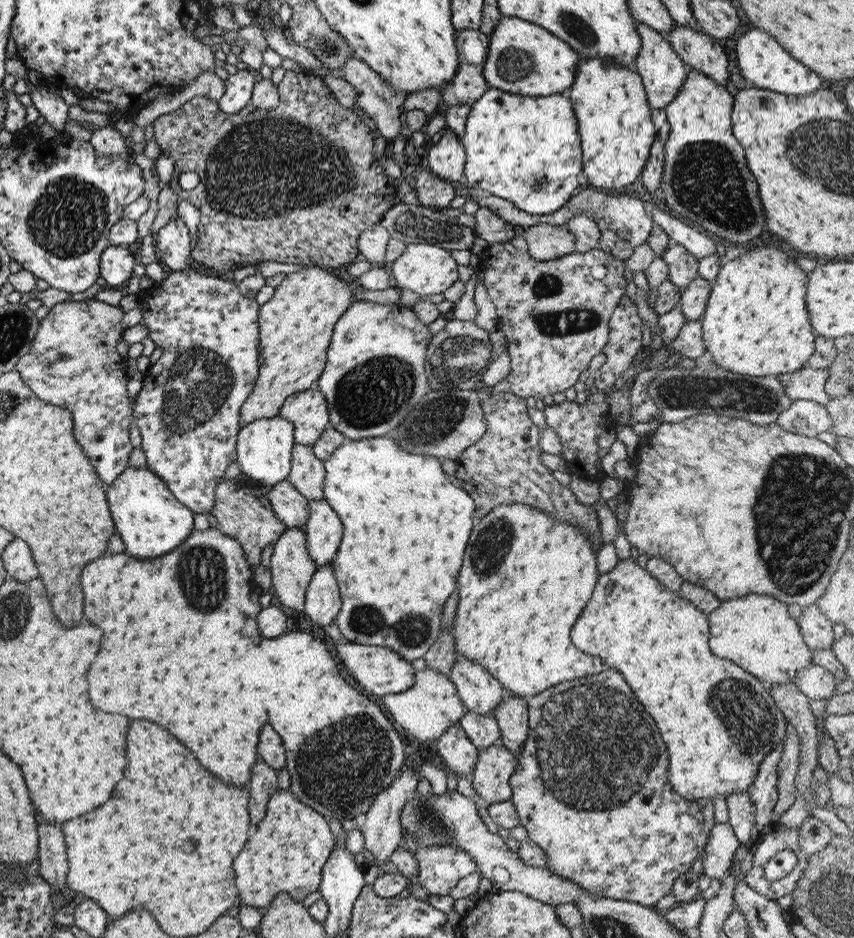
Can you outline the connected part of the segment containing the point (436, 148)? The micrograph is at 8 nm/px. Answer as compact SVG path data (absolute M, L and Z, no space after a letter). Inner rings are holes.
M444 130L441 138L436 143L433 143L427 152L428 170L447 183L457 181L463 174L465 153L460 139L455 133Z

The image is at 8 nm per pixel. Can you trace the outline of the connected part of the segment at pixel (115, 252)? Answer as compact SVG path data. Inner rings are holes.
M108 244L100 254L98 273L109 288L114 288L133 276L133 265L134 256L124 246Z

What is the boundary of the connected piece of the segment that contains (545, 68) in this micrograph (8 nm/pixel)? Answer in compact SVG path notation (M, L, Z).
M501 17L488 34L486 61L482 66L485 82L503 92L521 96L547 96L567 90L573 82L577 52L544 28L517 17Z

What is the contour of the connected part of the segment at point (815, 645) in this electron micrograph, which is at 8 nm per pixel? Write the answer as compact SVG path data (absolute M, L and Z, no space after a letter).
M815 604L802 608L799 618L796 618L797 626L804 643L813 651L831 646L832 622L818 609Z

